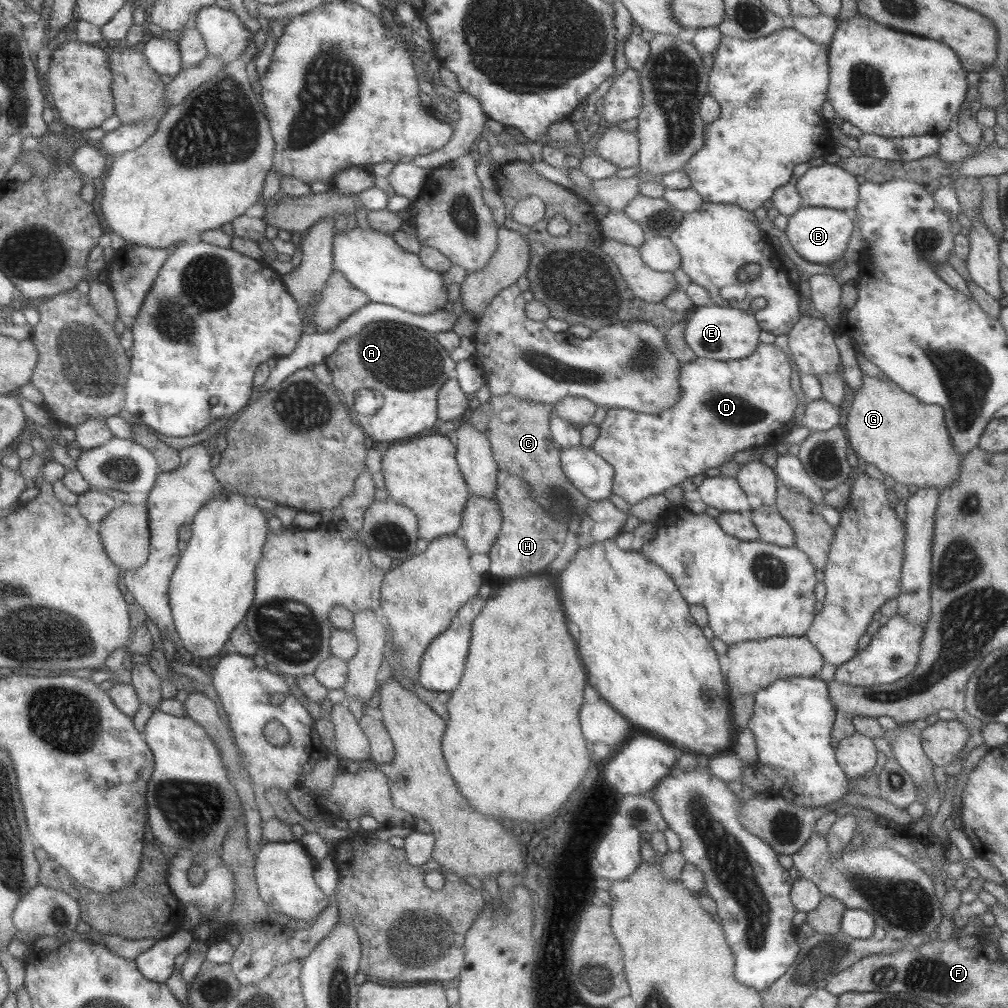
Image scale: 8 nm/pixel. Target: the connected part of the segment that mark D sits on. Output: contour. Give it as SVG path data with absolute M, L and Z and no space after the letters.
M760 341L756 350L740 360L696 358L681 364L679 383L681 395L670 408L658 414L634 412L623 408L603 409L599 433L591 446L614 469L612 492L631 505L663 493L683 480L705 473L708 468L720 467L733 460L734 454L752 446L768 444L795 426L794 410L797 396L790 387L792 365L779 347Z

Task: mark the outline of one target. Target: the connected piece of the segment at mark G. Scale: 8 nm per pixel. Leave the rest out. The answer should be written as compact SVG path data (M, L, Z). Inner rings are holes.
M863 372L862 385L854 393L845 430L849 446L857 456L876 466L882 474L892 476L897 483L915 484L918 488L938 487L942 490L957 479L964 454L959 454L953 447L943 408L939 404L924 404L890 379L879 379Z

